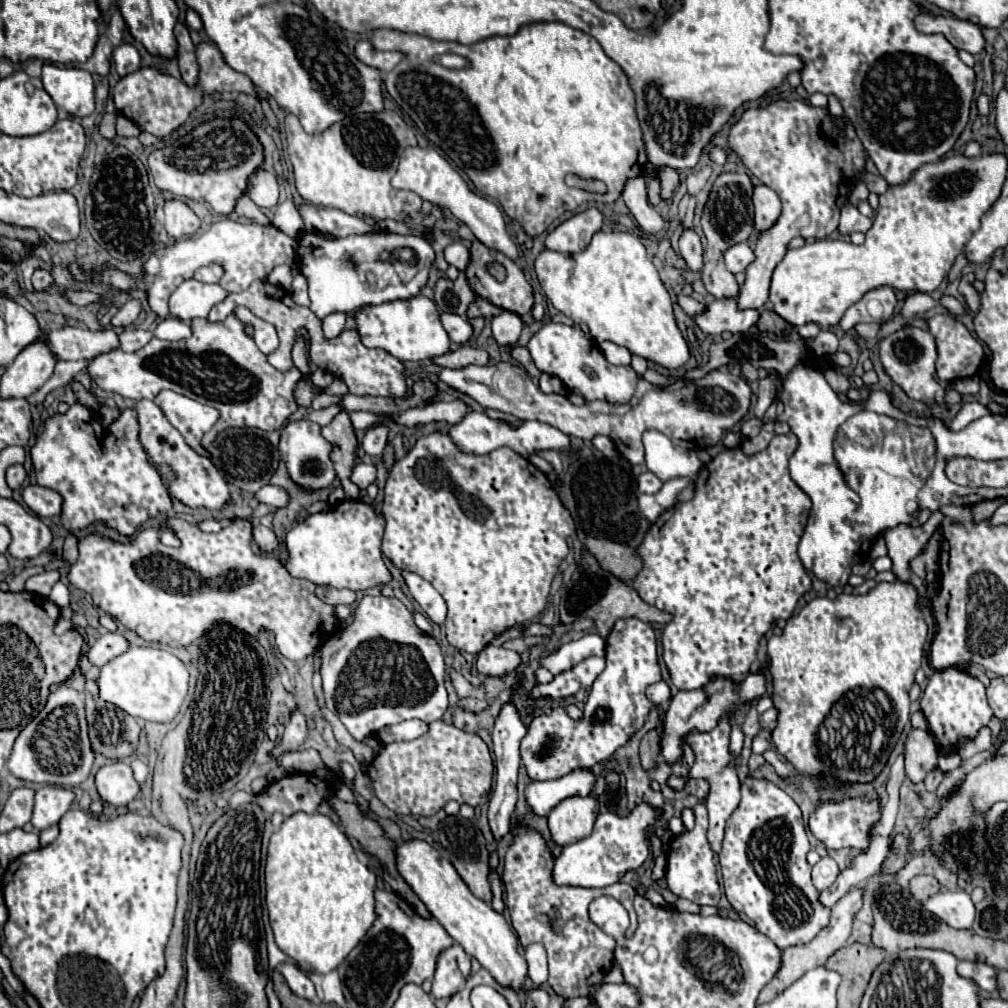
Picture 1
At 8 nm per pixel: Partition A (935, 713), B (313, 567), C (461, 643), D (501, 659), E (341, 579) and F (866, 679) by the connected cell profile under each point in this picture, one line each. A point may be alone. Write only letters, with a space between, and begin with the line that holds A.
A
B E
C
D
F

